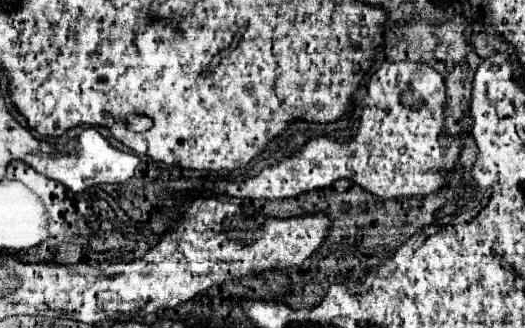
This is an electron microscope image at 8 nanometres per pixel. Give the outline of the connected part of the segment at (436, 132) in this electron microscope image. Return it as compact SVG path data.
M382 62L382 66L370 76L364 96L364 110L360 116L360 126L354 136L344 142L336 138L320 136L310 138L300 152L280 160L276 166L264 168L258 176L240 182L238 198L262 198L262 200L280 200L290 198L308 190L330 186L332 182L346 178L368 192L382 196L382 198L400 198L400 196L414 196L414 194L432 194L438 192L440 186L446 184L446 170L450 170L458 162L458 154L462 148L460 138L452 140L444 136L442 122L444 122L444 84L436 70L420 62Z

